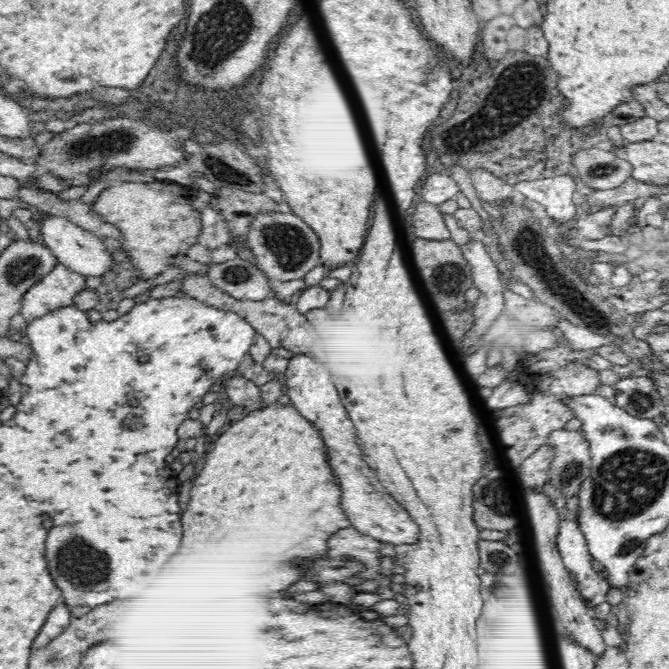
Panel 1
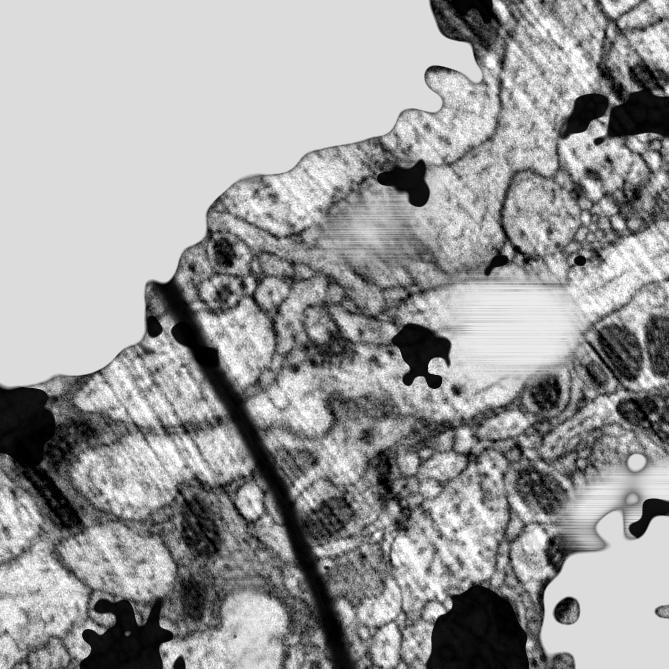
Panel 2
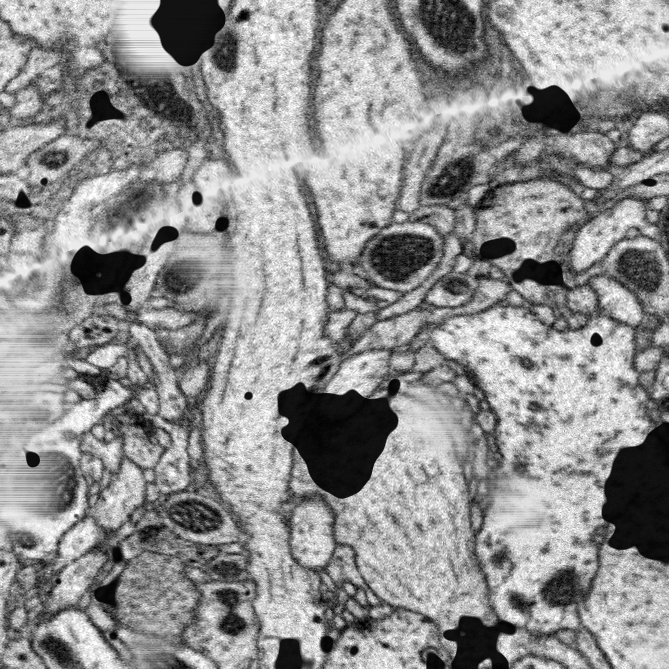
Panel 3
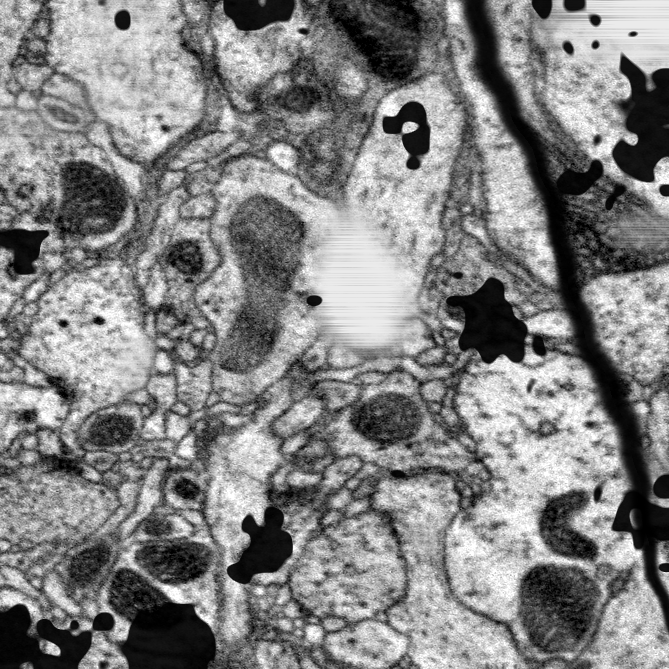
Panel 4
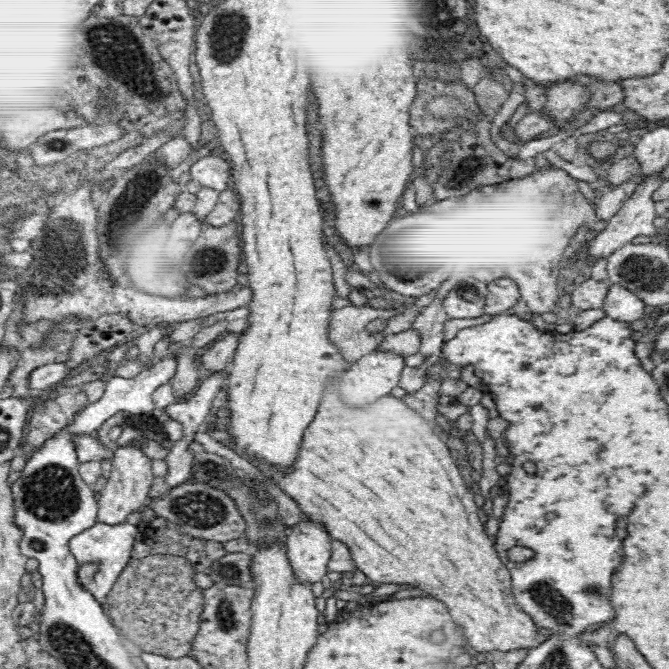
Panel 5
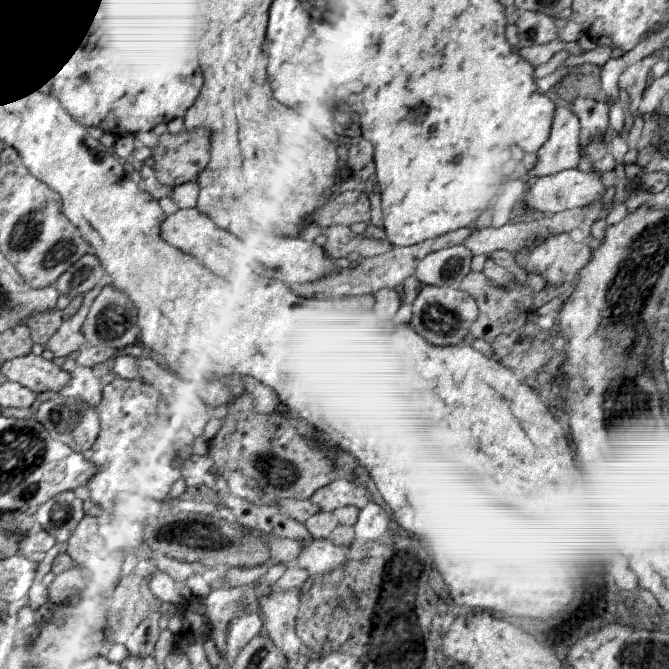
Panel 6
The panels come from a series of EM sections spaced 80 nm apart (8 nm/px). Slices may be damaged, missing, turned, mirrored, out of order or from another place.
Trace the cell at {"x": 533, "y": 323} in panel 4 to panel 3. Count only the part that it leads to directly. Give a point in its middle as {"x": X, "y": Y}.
{"x": 598, "y": 235}

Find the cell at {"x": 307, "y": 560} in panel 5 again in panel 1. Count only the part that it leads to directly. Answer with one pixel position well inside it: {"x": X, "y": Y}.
{"x": 309, "y": 384}

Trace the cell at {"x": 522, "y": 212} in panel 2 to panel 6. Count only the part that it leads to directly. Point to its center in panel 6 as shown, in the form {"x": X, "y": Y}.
{"x": 177, "y": 158}

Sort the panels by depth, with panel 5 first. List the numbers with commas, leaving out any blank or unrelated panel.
5, 3, 1, 6, 2, 4

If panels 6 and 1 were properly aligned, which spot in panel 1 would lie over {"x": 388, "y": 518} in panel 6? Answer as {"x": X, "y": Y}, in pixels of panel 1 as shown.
{"x": 423, "y": 180}

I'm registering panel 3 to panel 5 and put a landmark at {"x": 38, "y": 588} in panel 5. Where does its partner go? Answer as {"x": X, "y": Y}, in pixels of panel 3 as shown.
{"x": 28, "y": 591}

